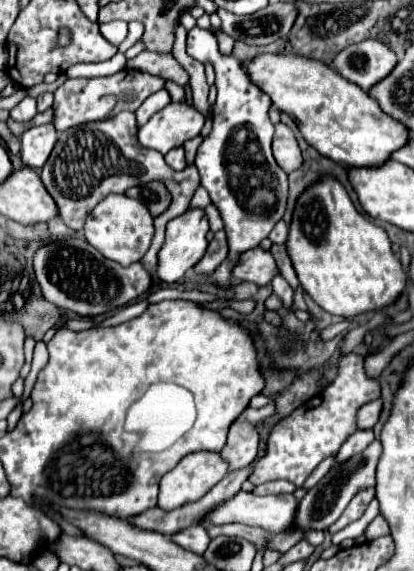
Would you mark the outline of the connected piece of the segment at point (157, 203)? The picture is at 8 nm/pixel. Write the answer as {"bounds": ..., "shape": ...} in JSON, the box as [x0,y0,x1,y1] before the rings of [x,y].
{"bounds":[127,182,171,216],"shape":[[[147,182],[145,186],[131,188],[127,194],[141,200],[153,216],[159,216],[161,212],[165,212],[171,202],[171,194],[163,186],[163,182]]]}

